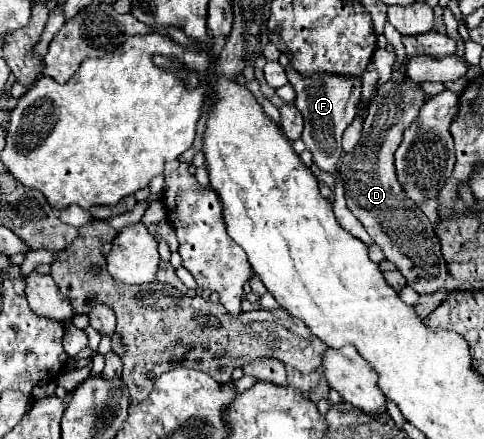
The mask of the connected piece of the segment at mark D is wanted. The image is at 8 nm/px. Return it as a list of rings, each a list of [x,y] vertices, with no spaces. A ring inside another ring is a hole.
[[[407,80],[405,84],[387,82],[371,100],[361,140],[353,152],[343,154],[339,174],[345,182],[345,198],[349,210],[365,226],[375,244],[383,250],[383,256],[399,268],[399,272],[405,276],[407,284],[413,290],[417,290],[419,294],[431,294],[435,290],[445,288],[447,262],[441,254],[441,242],[435,234],[435,226],[405,196],[403,188],[397,182],[395,164],[393,164],[393,154],[401,144],[403,132],[417,118],[423,100],[425,94],[411,80]],[[389,218],[391,218],[391,234],[387,230]]]

